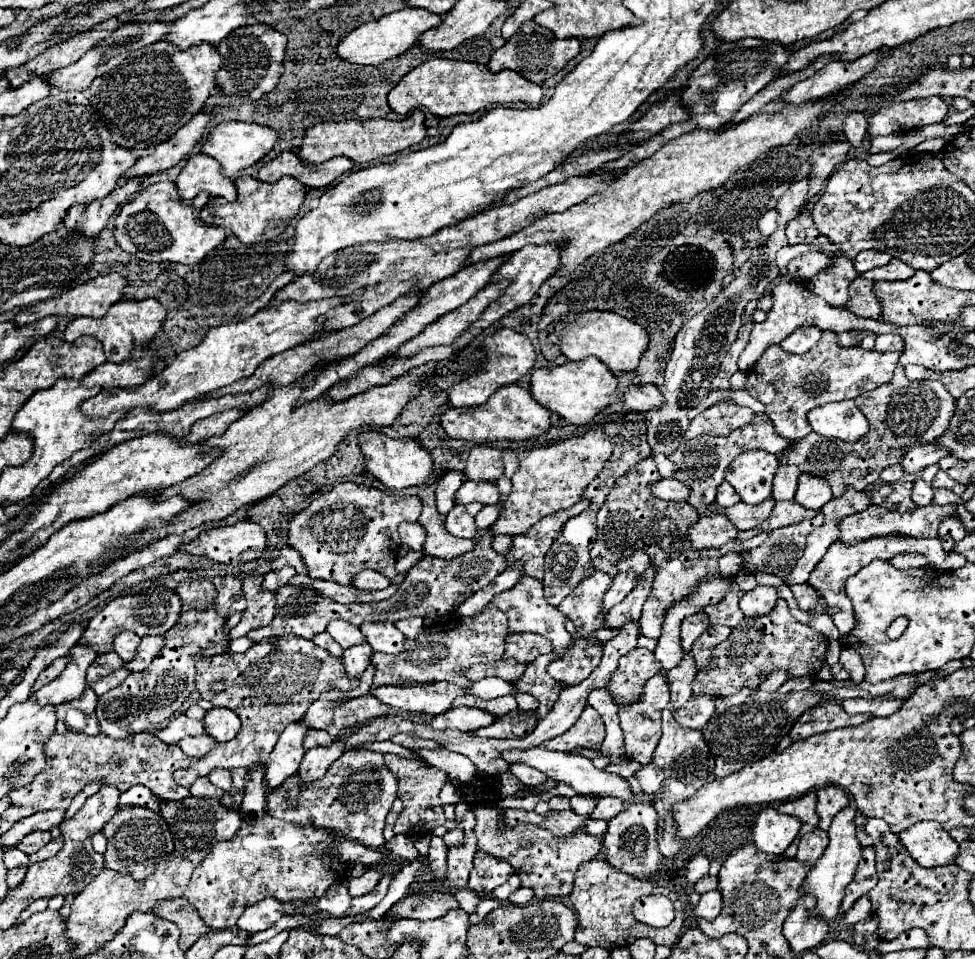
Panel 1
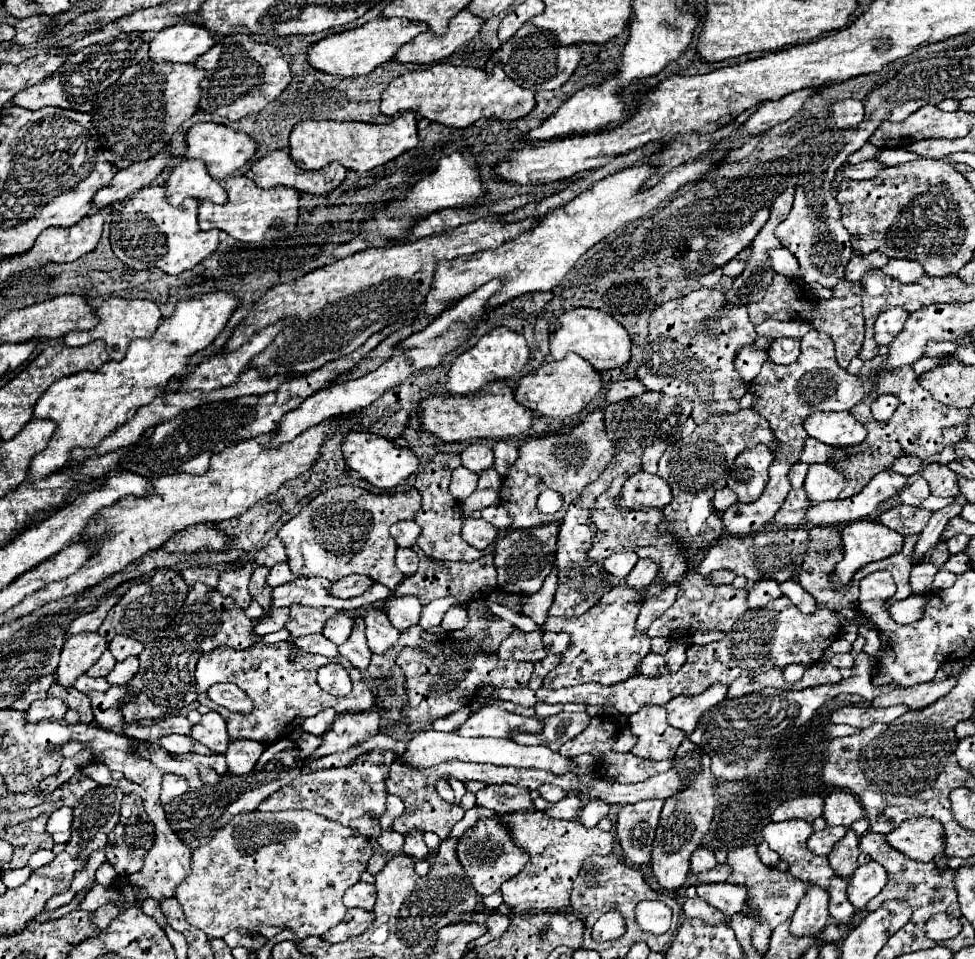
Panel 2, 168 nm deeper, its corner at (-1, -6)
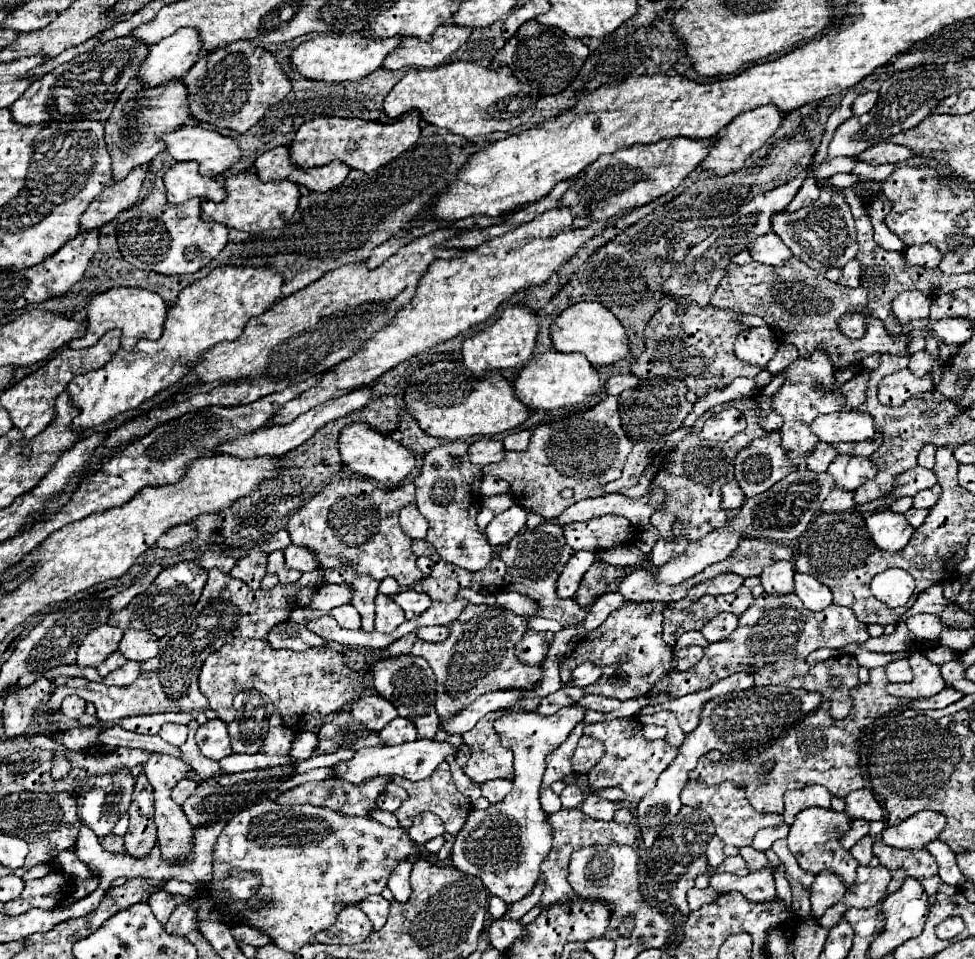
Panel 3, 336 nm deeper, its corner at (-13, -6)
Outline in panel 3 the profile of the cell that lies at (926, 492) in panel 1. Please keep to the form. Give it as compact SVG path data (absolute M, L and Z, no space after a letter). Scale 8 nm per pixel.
M934 485L934 487L924 489L918 495L914 495L914 507L918 507L918 509L930 509L930 507L934 507L934 503L938 499L940 499L940 485Z

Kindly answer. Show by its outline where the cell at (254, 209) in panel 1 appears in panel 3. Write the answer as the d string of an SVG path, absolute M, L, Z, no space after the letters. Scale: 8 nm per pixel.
M242 171L238 175L230 175L226 179L226 191L228 197L222 203L202 201L202 219L204 221L218 221L226 227L246 231L246 233L258 233L266 229L282 229L292 219L292 215L298 209L300 201L300 189L292 181L274 181L274 183L262 183L252 171Z

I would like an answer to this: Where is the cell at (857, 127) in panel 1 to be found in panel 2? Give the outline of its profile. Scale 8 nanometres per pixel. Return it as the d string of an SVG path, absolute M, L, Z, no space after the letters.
M844 99L834 103L834 121L840 129L856 127L864 119L864 105L858 99Z

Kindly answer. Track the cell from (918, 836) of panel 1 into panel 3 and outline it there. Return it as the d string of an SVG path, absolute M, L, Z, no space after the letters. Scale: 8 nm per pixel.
M920 811L898 827L882 831L882 841L896 849L924 849L930 841L938 839L946 827L946 817L934 811Z

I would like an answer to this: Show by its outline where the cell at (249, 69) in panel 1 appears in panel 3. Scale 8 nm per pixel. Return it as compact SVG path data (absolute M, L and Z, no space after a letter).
M236 41L202 55L182 81L188 85L190 111L198 121L236 133L244 133L256 125L266 109L282 101L292 89L292 81L282 71L276 57L252 41Z

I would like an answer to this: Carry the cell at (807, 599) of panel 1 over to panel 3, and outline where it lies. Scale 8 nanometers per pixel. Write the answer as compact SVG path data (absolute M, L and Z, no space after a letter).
M796 573L794 575L794 593L802 599L804 607L810 611L822 611L832 603L832 593L818 579Z

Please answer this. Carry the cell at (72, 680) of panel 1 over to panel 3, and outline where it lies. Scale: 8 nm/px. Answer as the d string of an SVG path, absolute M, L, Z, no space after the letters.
M100 625L94 631L90 631L80 649L78 649L78 665L80 667L98 667L104 659L108 659L120 645L122 629L112 625Z

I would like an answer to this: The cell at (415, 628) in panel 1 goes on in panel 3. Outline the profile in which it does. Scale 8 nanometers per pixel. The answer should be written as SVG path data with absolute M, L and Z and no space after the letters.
M412 589L408 591L400 591L396 597L392 597L394 603L406 613L406 619L416 619L418 615L422 615L430 605L432 599L426 593L416 593Z

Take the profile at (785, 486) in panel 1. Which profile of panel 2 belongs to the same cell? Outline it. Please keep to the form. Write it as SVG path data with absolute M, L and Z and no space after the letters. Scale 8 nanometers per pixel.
M796 463L792 469L790 469L790 483L792 483L792 489L800 489L804 485L804 477L808 473L808 463Z

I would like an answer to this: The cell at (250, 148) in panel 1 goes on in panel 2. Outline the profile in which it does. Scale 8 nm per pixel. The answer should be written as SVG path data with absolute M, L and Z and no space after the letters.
M196 123L196 125L192 125L186 131L184 141L186 141L184 157L204 161L208 175L212 175L216 181L222 181L228 175L232 175L236 169L246 165L252 159L252 155L258 151L258 145L254 139L250 139L248 135L238 133L226 125L218 125L218 123Z

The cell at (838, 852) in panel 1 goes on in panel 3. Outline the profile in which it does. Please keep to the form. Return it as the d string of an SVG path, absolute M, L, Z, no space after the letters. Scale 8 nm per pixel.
M866 835L866 837L862 837L862 839L850 849L852 857L854 857L860 865L868 865L870 859L874 857L874 855L872 855L872 843L874 843L874 839L872 839L870 835Z

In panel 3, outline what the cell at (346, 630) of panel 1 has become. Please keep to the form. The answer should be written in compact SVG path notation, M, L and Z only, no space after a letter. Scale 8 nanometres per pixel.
M350 603L342 605L342 607L334 607L334 611L330 611L330 615L344 629L360 629L360 615L358 615L358 611Z

